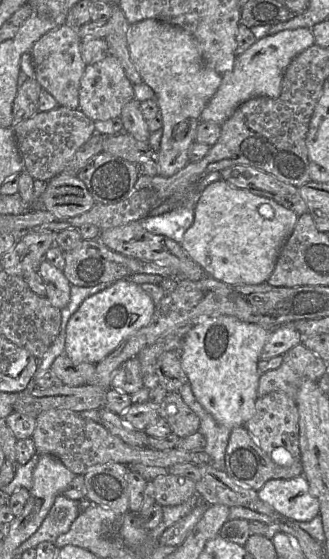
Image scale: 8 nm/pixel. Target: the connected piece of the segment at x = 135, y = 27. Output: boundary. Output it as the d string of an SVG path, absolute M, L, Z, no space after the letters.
M145 19L130 25L127 42L130 58L143 82L154 91L163 119L161 146L156 155L158 175L171 177L189 163L200 115L221 85L222 75L205 65L196 39L179 26Z

